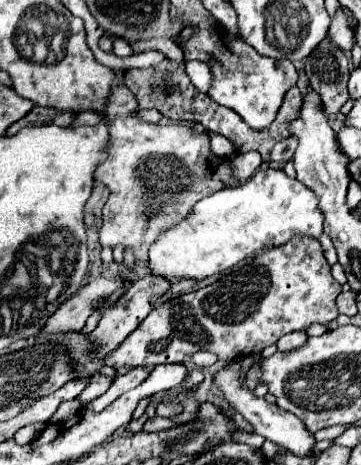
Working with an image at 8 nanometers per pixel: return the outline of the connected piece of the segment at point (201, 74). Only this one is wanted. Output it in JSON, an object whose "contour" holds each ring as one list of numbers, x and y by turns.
{"contour":[[192,60,192,62,186,62,186,74,190,76,192,84,208,94,210,88,212,88,212,72,210,72,210,66,206,62,200,62,200,60]]}

